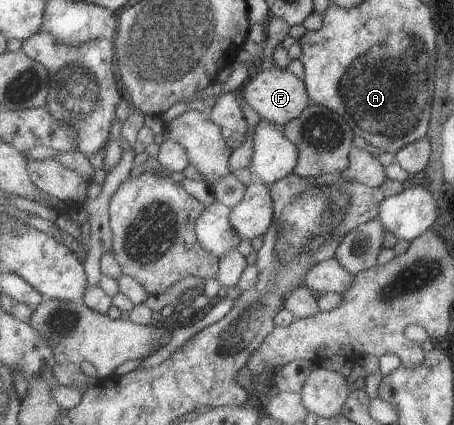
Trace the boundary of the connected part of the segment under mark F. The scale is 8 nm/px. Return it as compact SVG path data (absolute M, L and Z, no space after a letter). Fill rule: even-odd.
M275 67L260 71L255 78L246 80L239 92L243 93L245 103L259 115L259 118L281 128L288 124L289 120L297 119L297 116L311 104L304 82L291 72Z

